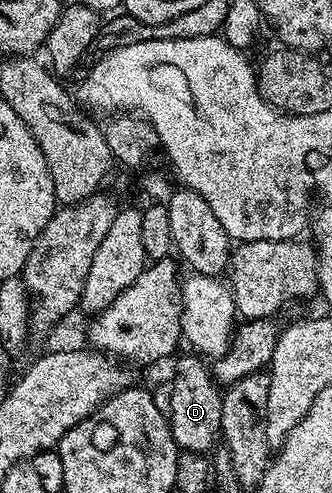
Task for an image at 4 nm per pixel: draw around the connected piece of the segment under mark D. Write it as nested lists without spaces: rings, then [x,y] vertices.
[[[181,354],[175,360],[177,361],[176,372],[170,376],[173,388],[171,390],[171,410],[167,415],[168,423],[172,426],[172,436],[181,452],[208,453],[217,446],[221,438],[222,391],[214,378],[213,368],[211,366],[208,368],[204,364],[207,362],[199,354],[188,354],[192,355],[182,356]]]

